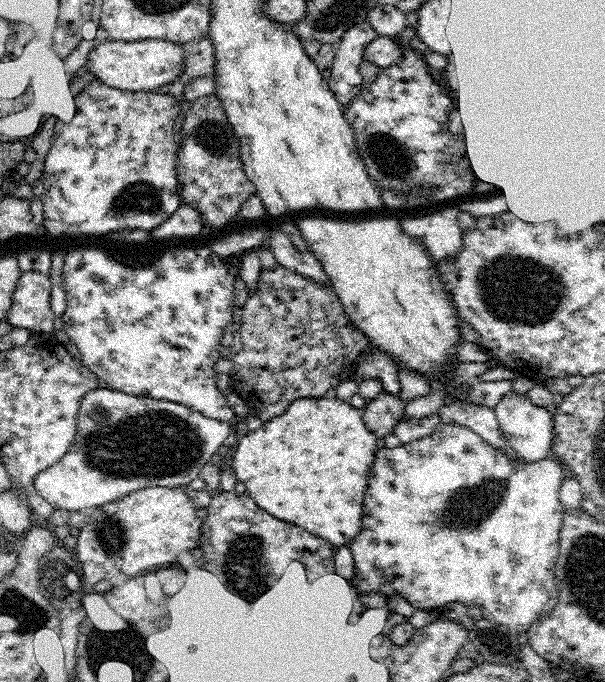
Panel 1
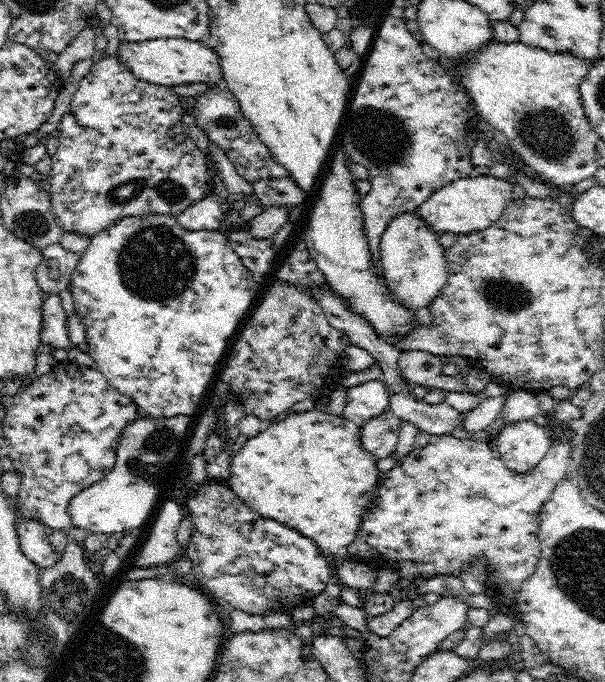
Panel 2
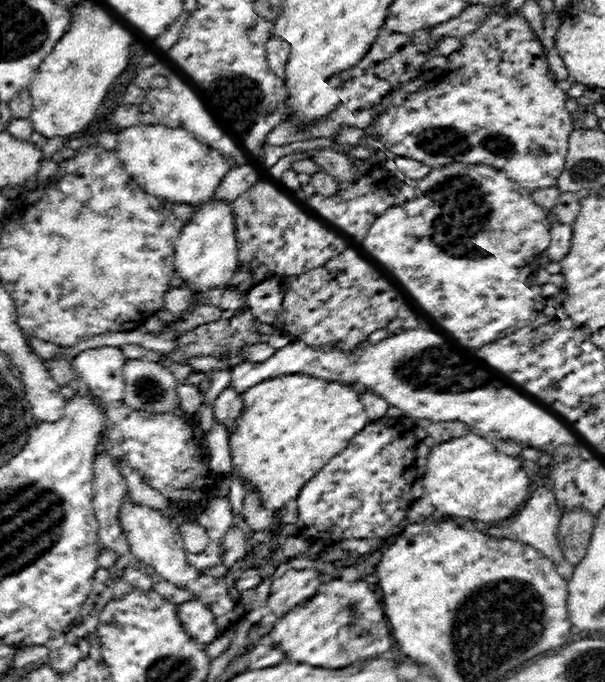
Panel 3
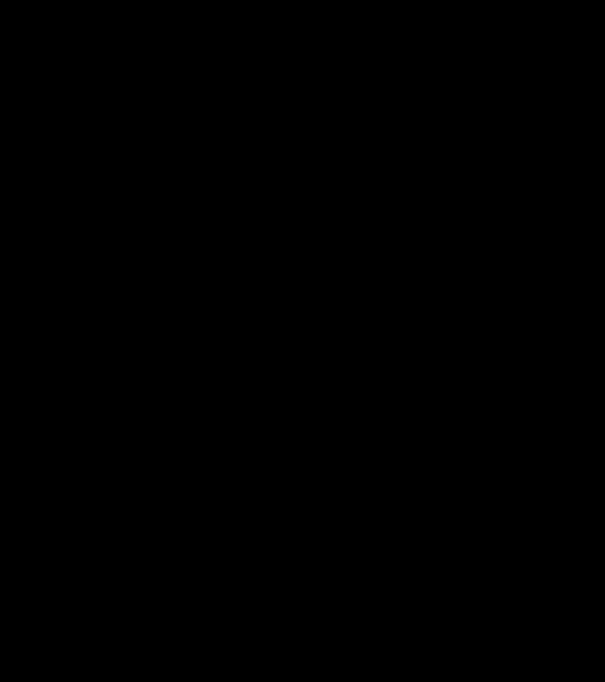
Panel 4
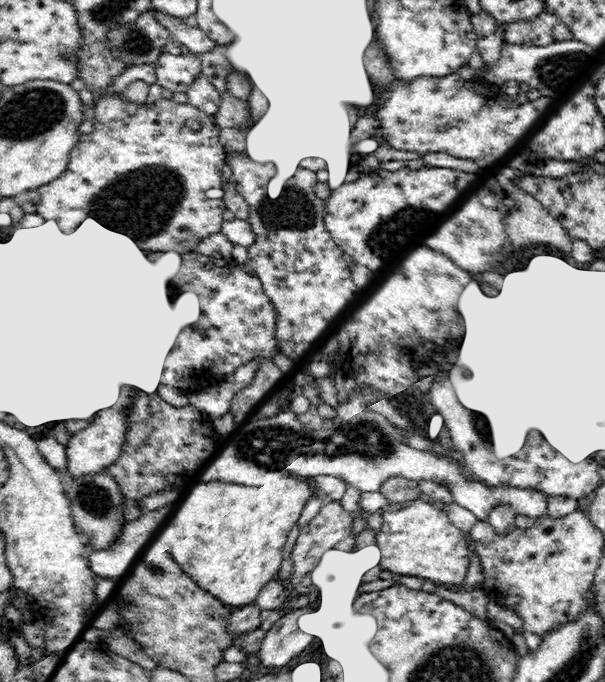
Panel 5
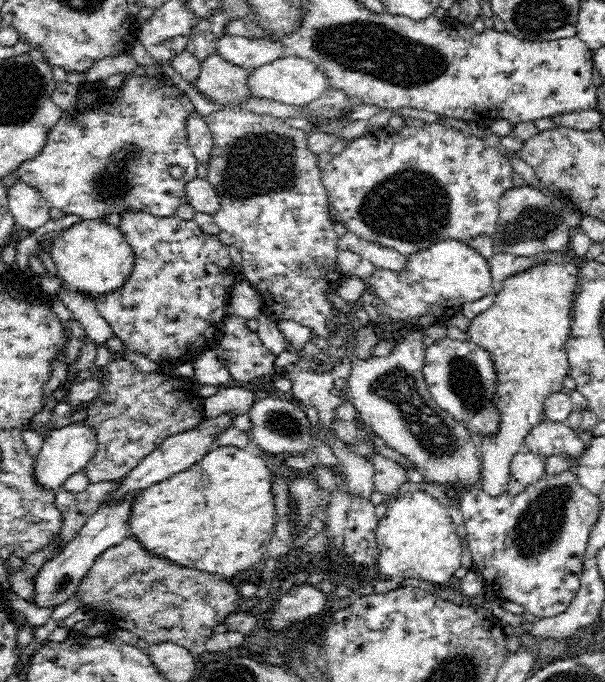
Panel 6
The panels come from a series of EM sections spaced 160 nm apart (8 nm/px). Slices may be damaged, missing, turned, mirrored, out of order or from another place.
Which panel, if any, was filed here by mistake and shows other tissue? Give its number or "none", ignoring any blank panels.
none

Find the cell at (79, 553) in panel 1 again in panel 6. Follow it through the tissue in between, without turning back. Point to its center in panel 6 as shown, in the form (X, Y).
(416, 536)

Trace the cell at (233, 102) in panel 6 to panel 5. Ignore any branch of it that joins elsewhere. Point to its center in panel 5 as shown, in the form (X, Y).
(235, 112)

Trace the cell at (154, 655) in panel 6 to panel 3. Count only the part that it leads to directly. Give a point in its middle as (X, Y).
(200, 622)

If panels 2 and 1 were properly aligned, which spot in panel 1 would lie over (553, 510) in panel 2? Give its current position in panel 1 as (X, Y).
(562, 511)

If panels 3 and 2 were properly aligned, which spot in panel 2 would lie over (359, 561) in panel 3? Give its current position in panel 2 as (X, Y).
(251, 617)

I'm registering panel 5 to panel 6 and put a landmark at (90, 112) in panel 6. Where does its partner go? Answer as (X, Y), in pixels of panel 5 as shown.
(106, 141)

